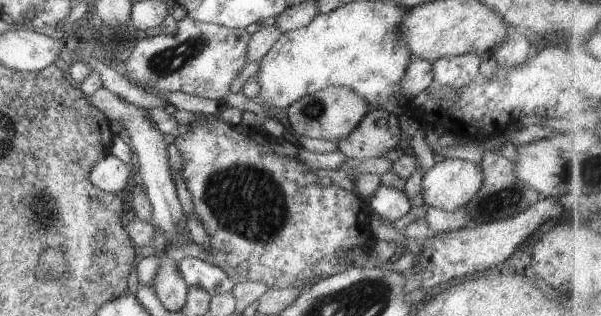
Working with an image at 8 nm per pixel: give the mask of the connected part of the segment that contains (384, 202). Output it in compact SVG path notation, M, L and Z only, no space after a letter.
M384 185L379 186L377 192L367 202L372 212L379 214L383 220L392 225L413 208L404 192Z

